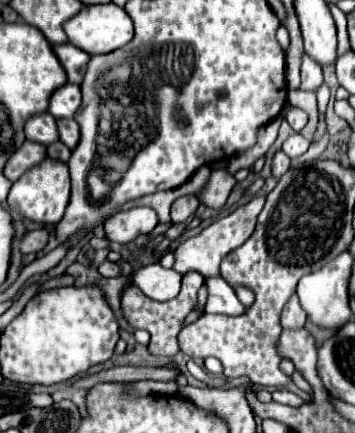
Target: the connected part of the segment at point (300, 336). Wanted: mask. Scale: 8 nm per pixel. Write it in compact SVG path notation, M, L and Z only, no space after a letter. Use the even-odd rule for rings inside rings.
M301 328L301 330L283 330L279 340L277 340L277 348L279 348L279 356L281 358L289 358L293 360L295 368L307 368L309 374L315 374L315 378L319 380L319 374L317 374L317 348L315 348L315 340L313 336Z

